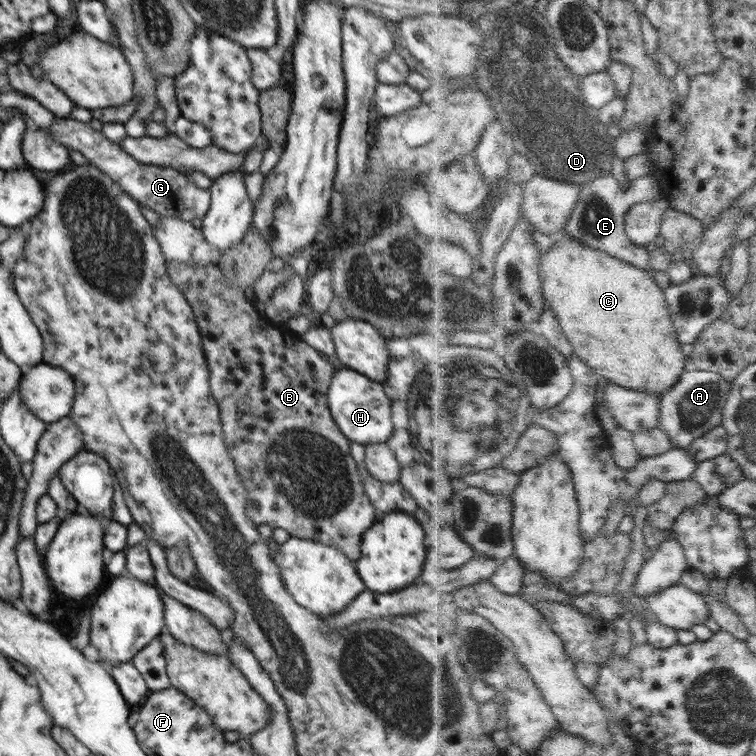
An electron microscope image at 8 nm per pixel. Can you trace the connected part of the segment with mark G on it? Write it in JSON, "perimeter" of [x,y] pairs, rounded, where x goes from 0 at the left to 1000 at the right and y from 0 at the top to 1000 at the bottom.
{"perimeter":[[[94,155],[74,157],[65,168],[57,169],[58,176],[86,194],[94,193],[115,209],[119,217],[127,220],[138,230],[142,230],[151,241],[155,241],[164,254],[168,254],[183,270],[192,270],[196,275],[212,282],[214,287],[231,286],[245,292],[254,294],[255,288],[267,288],[279,271],[276,250],[267,250],[254,243],[246,230],[225,220],[194,218],[183,214],[173,204],[169,204],[157,190],[143,185],[135,173],[124,172],[118,163],[110,163]]]}

